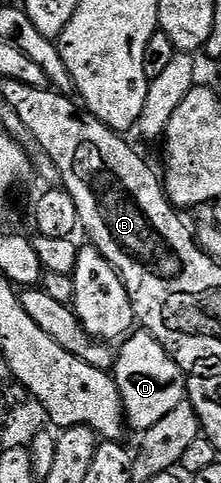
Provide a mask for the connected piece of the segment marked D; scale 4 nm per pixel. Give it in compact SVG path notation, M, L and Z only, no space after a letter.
M143 331L136 332L123 338L124 346L121 347L120 353L118 349L115 354L110 374L120 392L127 424L132 429L143 431L154 427L154 423L158 423L158 419L162 419L162 415L166 415L174 407L185 404L186 373L160 346L159 341L155 341Z

